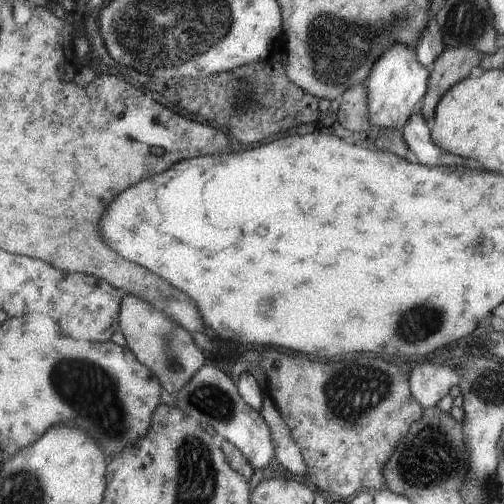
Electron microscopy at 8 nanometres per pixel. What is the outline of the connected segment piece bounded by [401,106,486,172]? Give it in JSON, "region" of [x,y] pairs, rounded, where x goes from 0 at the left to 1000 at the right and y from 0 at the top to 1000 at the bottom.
{"region":[[[833,210],[796,258],[812,298],[825,310],[831,325],[853,331],[881,329],[881,333],[929,331],[937,337],[964,341],[964,333],[952,321],[897,308],[865,290],[855,274],[853,244],[841,238],[831,218]]]}

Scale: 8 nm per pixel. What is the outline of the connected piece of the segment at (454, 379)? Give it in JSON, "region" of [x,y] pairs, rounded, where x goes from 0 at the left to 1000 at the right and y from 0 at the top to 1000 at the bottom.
{"region":[[[841,720],[813,742],[813,770],[839,812],[861,808],[891,782],[893,770],[913,762],[913,738],[897,726]]]}

